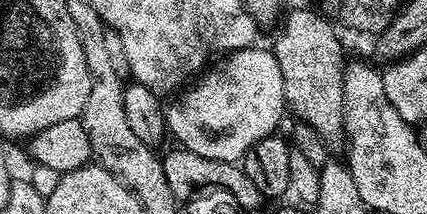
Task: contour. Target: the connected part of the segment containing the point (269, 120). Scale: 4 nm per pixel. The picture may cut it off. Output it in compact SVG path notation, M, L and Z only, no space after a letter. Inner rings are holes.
M261 45L245 47L222 58L216 65L210 66L181 97L173 108L168 108L168 134L172 138L174 135L184 150L215 161L237 163L244 160L245 154L255 144L278 130L281 118L287 115L279 61L272 50L265 48L264 51Z

